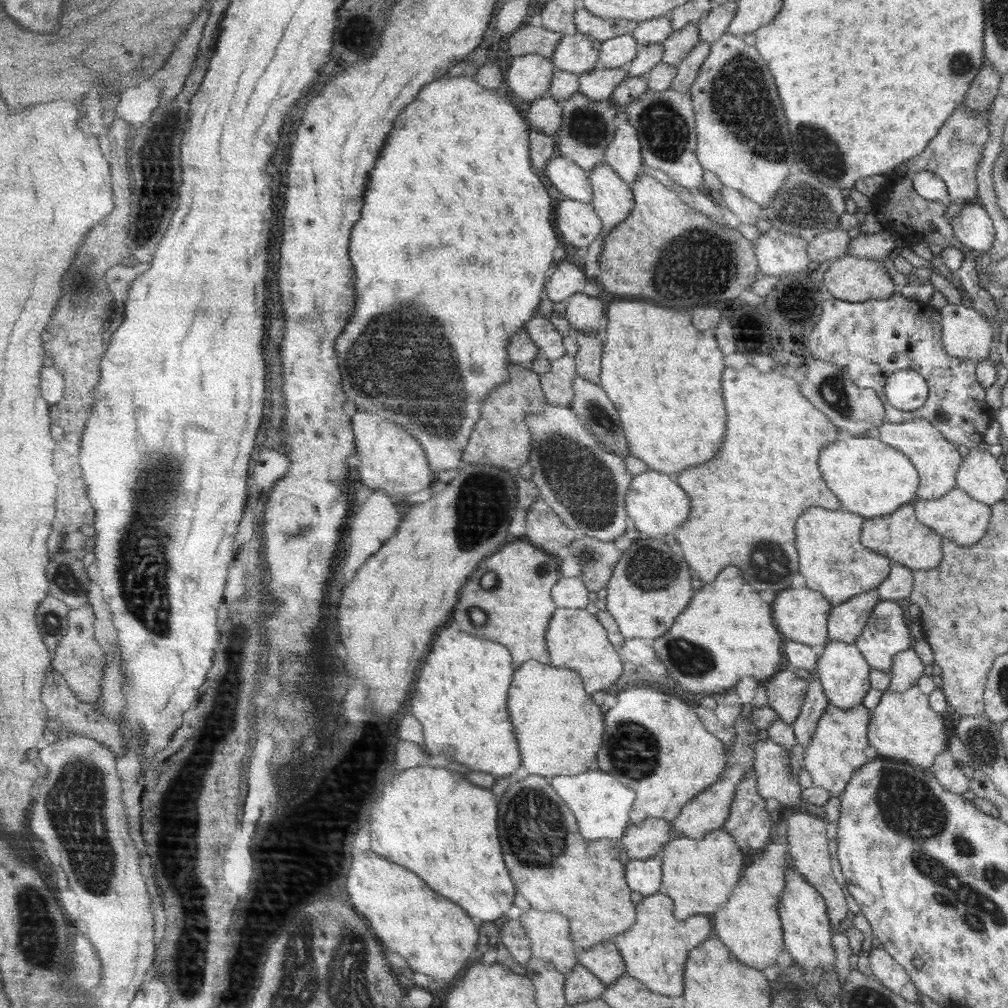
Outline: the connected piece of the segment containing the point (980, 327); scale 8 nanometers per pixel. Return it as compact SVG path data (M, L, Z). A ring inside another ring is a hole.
M960 302L948 303L939 313L943 345L950 356L976 363L989 358L994 344L988 319Z

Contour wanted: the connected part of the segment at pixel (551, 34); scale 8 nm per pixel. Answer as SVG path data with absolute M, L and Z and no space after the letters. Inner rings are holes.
M527 22L514 36L508 38L508 41L511 54L515 57L540 54L554 59L556 49L564 37L563 32L556 32L544 26L533 26Z

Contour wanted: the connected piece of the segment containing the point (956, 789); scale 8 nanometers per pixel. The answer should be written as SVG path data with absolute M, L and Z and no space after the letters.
M947 748L936 756L934 764L929 769L936 780L950 792L962 795L969 790L970 781L964 775L962 766L958 766Z

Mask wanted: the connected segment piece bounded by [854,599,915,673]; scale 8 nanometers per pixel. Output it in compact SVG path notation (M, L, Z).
M882 599L873 608L873 611L862 629L860 637L854 644L866 659L871 669L888 673L891 669L893 658L898 652L913 648L914 638L909 626L904 624L904 610L896 601Z

